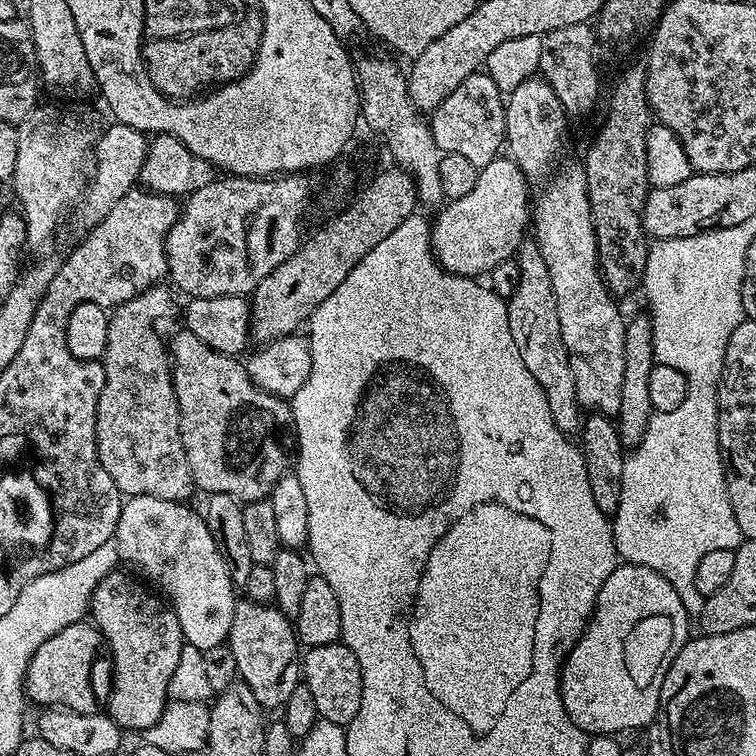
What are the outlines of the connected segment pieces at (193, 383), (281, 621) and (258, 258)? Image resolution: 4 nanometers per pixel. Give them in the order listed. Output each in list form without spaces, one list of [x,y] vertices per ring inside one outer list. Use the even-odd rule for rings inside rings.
[[[181,327],[173,331],[170,336],[170,359],[172,362],[172,381],[178,398],[178,414],[180,415],[180,433],[182,434],[182,446],[186,450],[186,462],[190,462],[190,474],[192,483],[204,494],[230,494],[233,498],[244,504],[255,500],[266,500],[271,497],[274,486],[284,476],[289,475],[290,465],[294,460],[296,446],[296,427],[292,421],[292,406],[285,397],[275,396],[266,390],[262,390],[252,379],[248,377],[248,369],[237,357],[227,356],[202,342],[202,338],[192,333],[189,328]]]
[[[247,598],[236,601],[234,622],[230,622],[227,641],[238,662],[238,677],[250,686],[261,709],[283,709],[284,703],[294,694],[294,686],[302,680],[302,648],[293,621],[280,613],[272,604],[259,604]]]
[[[224,174],[212,180],[210,186],[202,186],[202,190],[191,192],[183,201],[180,216],[174,222],[174,226],[170,226],[170,234],[166,238],[166,258],[168,259],[168,276],[170,280],[173,280],[185,292],[185,297],[188,298],[194,296],[198,298],[218,298],[219,296],[251,297],[252,291],[258,286],[258,282],[262,282],[262,278],[266,278],[266,274],[270,274],[270,270],[274,270],[274,266],[286,262],[286,258],[290,258],[290,254],[294,254],[294,250],[300,247],[302,243],[300,223],[304,220],[304,211],[308,208],[308,199],[312,196],[312,184],[308,179],[309,177],[304,174],[285,174],[271,178]]]

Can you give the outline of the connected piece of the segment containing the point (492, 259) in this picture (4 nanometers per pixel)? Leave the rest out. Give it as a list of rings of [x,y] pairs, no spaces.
[[[497,158],[480,169],[478,182],[474,190],[466,194],[466,198],[449,200],[437,212],[440,213],[437,214],[436,221],[433,219],[430,224],[432,254],[436,257],[437,264],[445,272],[453,272],[456,276],[480,278],[483,277],[483,272],[484,275],[491,274],[498,262],[513,259],[521,241],[526,238],[530,228],[530,184],[512,159]]]

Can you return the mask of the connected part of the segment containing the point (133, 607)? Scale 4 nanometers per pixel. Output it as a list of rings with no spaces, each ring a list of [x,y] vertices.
[[[114,570],[106,574],[106,578],[102,578],[102,582],[98,582],[98,586],[93,590],[90,601],[90,620],[100,631],[107,651],[108,648],[112,651],[112,657],[110,657],[112,693],[108,695],[106,715],[122,730],[128,731],[129,728],[130,731],[140,734],[145,728],[153,728],[156,725],[158,718],[162,718],[162,710],[170,703],[168,684],[173,683],[172,675],[175,666],[178,665],[179,655],[182,654],[185,642],[182,626],[178,626],[178,618],[173,614],[171,607],[151,587],[141,583],[135,575],[127,576],[120,571]]]

